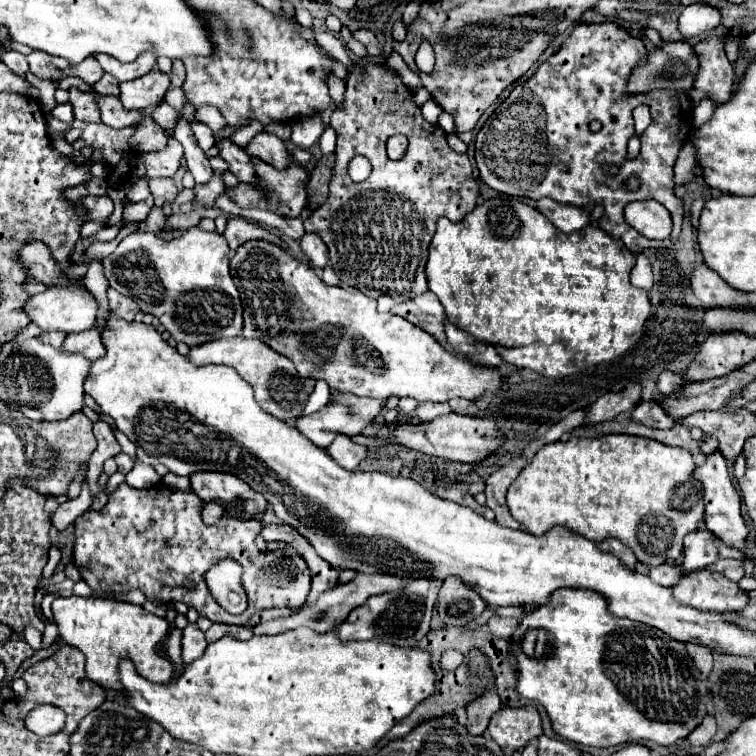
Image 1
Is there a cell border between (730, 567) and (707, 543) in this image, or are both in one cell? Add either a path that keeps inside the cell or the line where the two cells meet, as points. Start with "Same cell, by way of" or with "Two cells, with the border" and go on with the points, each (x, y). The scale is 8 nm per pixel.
Two cells, with the border (708, 568), (710, 565), (712, 565), (712, 563), (716, 563), (716, 561), (719, 561), (720, 559), (730, 558), (743, 560)

